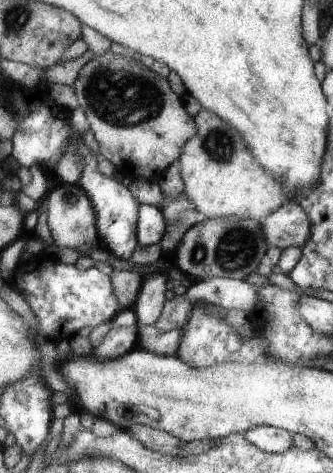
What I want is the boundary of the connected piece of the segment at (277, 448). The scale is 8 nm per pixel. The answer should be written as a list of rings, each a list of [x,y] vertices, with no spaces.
[[[257,426],[246,431],[243,436],[261,451],[270,454],[284,454],[293,447],[293,434],[273,426]]]

